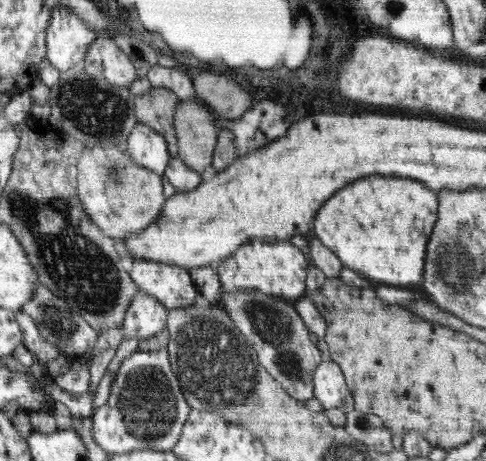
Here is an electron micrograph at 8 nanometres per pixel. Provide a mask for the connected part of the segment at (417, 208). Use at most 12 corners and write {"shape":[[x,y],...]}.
{"shape":[[369,176],[311,230],[364,278],[420,288],[437,193]]}

